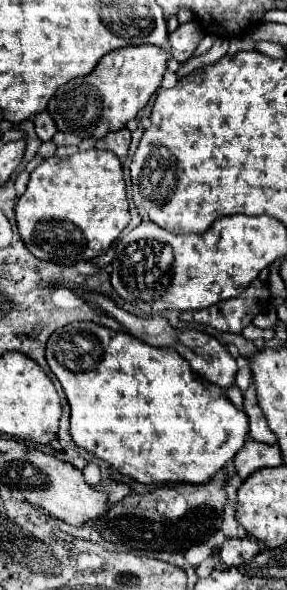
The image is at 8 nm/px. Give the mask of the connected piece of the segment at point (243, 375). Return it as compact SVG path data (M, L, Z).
M240 356L240 358L238 358L238 374L236 374L236 384L238 384L238 388L244 392L244 390L248 390L250 382L252 382L252 372L250 372L250 368L248 368L248 360Z

